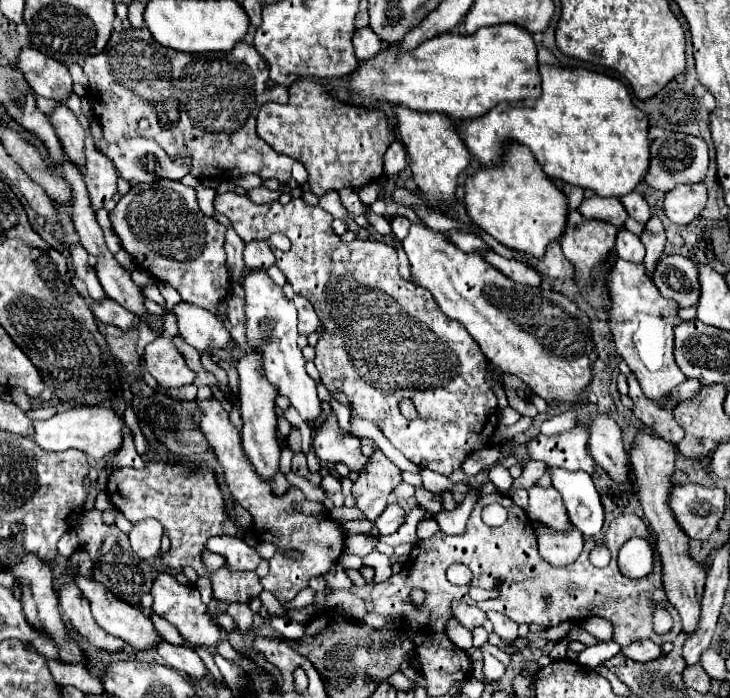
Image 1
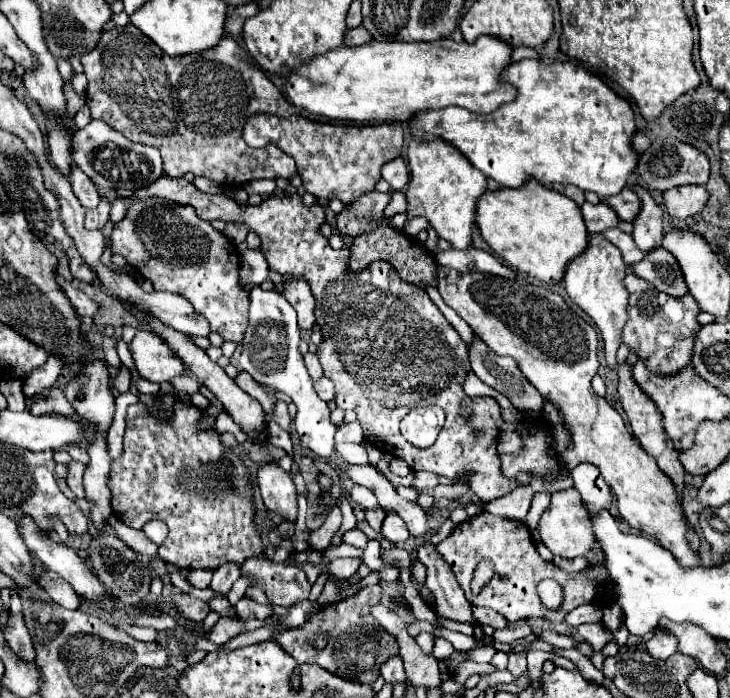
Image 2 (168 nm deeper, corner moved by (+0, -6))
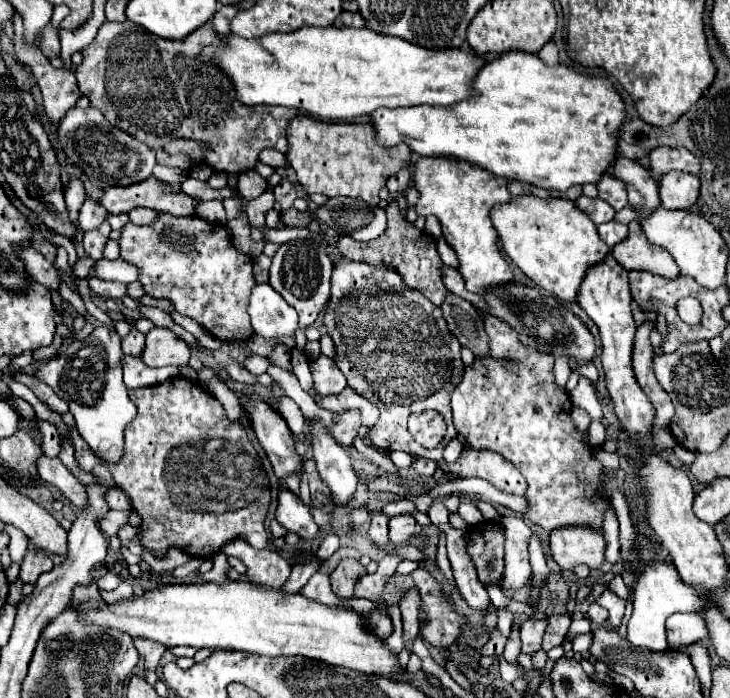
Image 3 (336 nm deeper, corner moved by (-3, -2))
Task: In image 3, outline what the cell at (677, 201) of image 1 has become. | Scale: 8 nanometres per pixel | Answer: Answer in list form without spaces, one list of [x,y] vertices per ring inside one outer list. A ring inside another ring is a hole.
[[[673,171],[661,179],[659,197],[665,209],[691,209],[697,203],[699,193],[701,185],[695,175]]]

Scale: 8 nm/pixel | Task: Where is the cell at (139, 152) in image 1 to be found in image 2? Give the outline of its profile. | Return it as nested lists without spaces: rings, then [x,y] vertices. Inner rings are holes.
[[[92,119],[86,127],[78,129],[72,137],[72,161],[86,173],[96,187],[110,187],[118,191],[140,189],[140,185],[150,185],[164,175],[160,151],[142,143],[132,143],[122,133],[114,131],[108,123]]]

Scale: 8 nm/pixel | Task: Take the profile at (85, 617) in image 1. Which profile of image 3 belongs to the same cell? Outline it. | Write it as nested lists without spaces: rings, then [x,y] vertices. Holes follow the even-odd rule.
[[[29,547],[27,555],[25,555],[23,563],[21,563],[19,579],[23,583],[35,583],[39,579],[39,575],[51,571],[53,567],[55,567],[55,563],[53,563],[53,559],[47,553],[43,553],[41,549],[31,549]]]

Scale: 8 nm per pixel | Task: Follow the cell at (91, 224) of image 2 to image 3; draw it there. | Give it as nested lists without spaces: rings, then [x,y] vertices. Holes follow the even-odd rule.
[[[105,221],[103,225],[99,225],[99,229],[83,233],[83,247],[93,261],[99,261],[103,257],[103,247],[105,247],[105,241],[109,239],[109,231],[111,231],[111,225]]]

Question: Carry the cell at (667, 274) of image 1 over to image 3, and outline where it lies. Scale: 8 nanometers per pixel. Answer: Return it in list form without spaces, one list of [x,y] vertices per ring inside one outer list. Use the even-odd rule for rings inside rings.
[[[639,221],[629,223],[629,237],[617,243],[611,253],[627,271],[649,271],[667,279],[675,279],[681,275],[673,257],[663,247],[651,245],[645,239]]]

